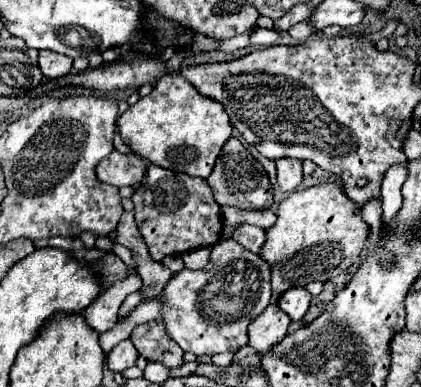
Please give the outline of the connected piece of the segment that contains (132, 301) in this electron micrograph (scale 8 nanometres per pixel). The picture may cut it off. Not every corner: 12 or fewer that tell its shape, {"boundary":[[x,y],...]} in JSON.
{"boundary":[[138,292],[130,294],[120,306],[118,320],[122,322],[140,302]]}

